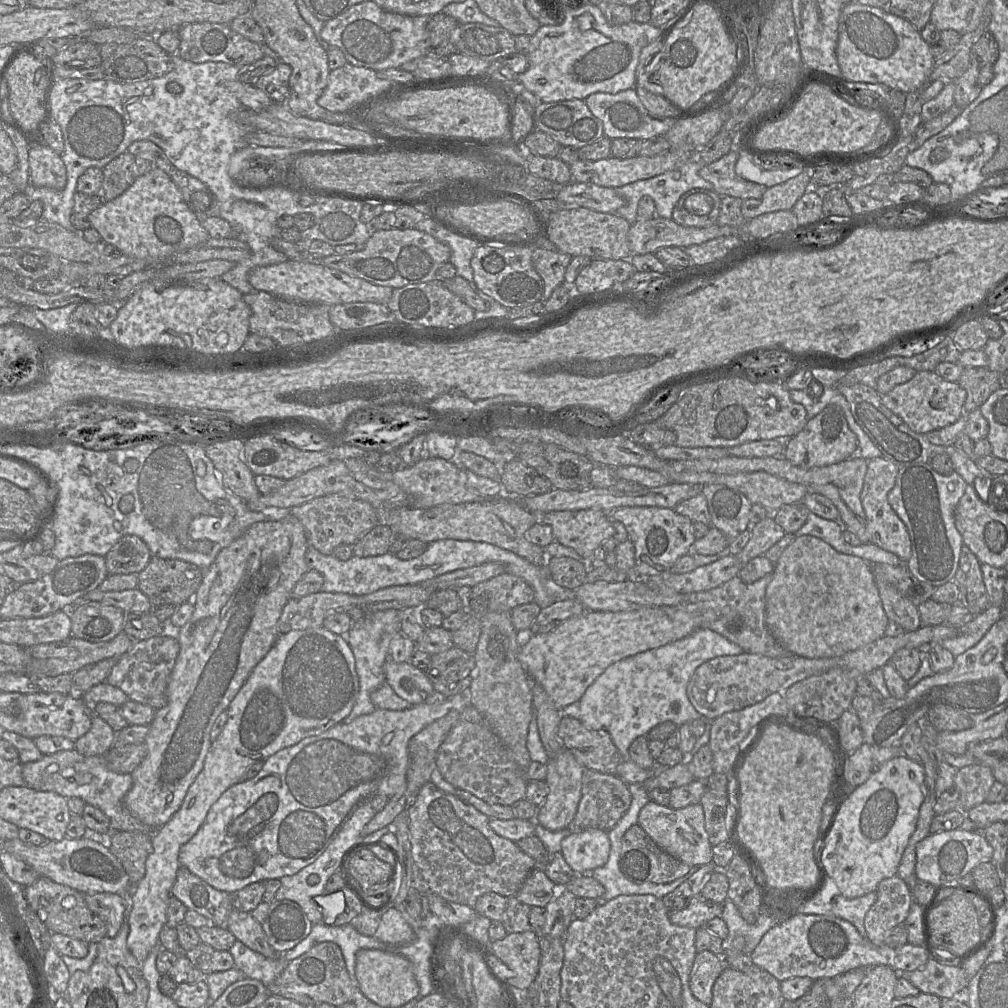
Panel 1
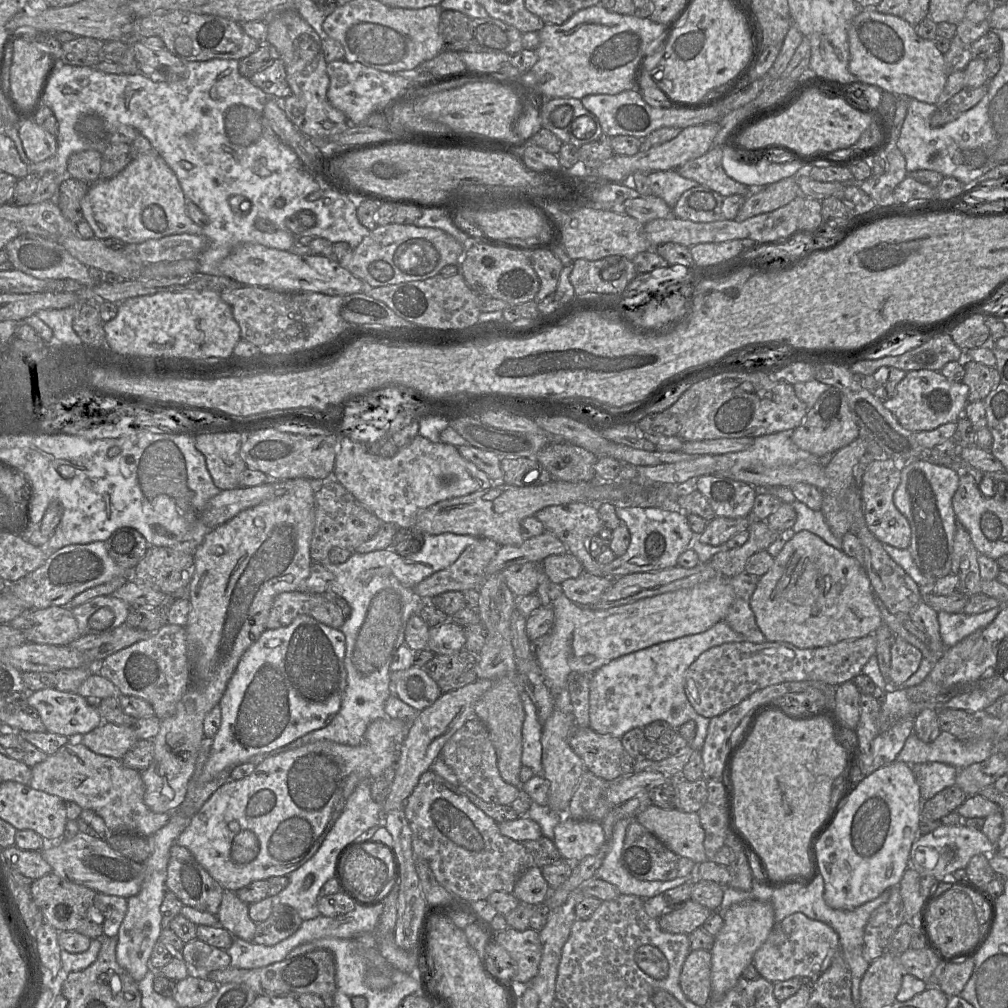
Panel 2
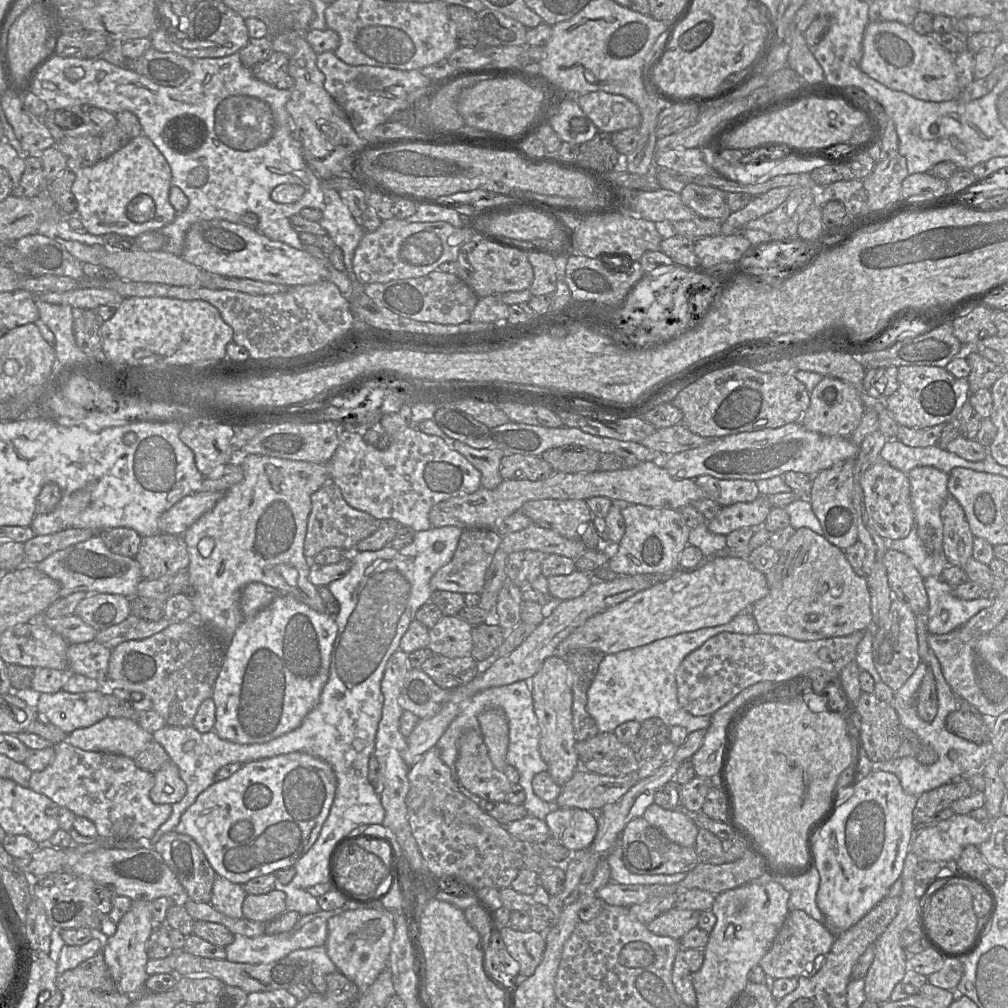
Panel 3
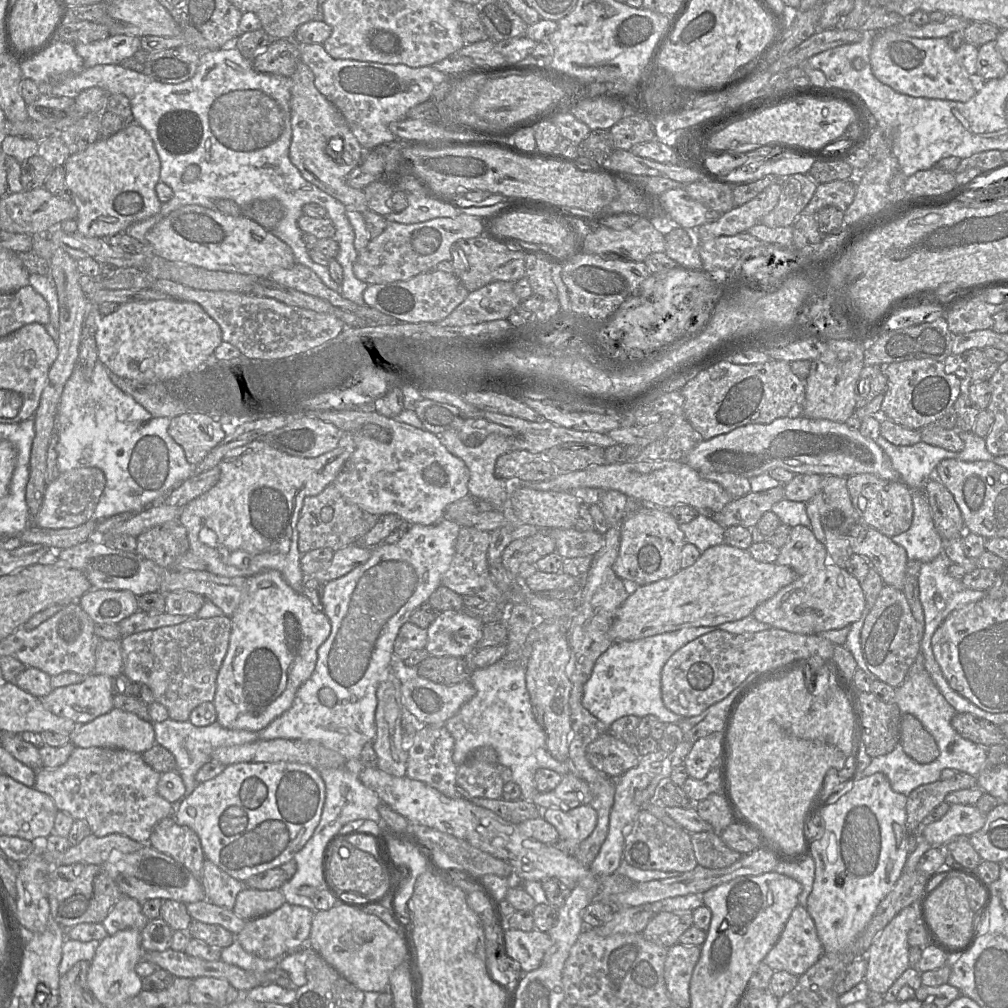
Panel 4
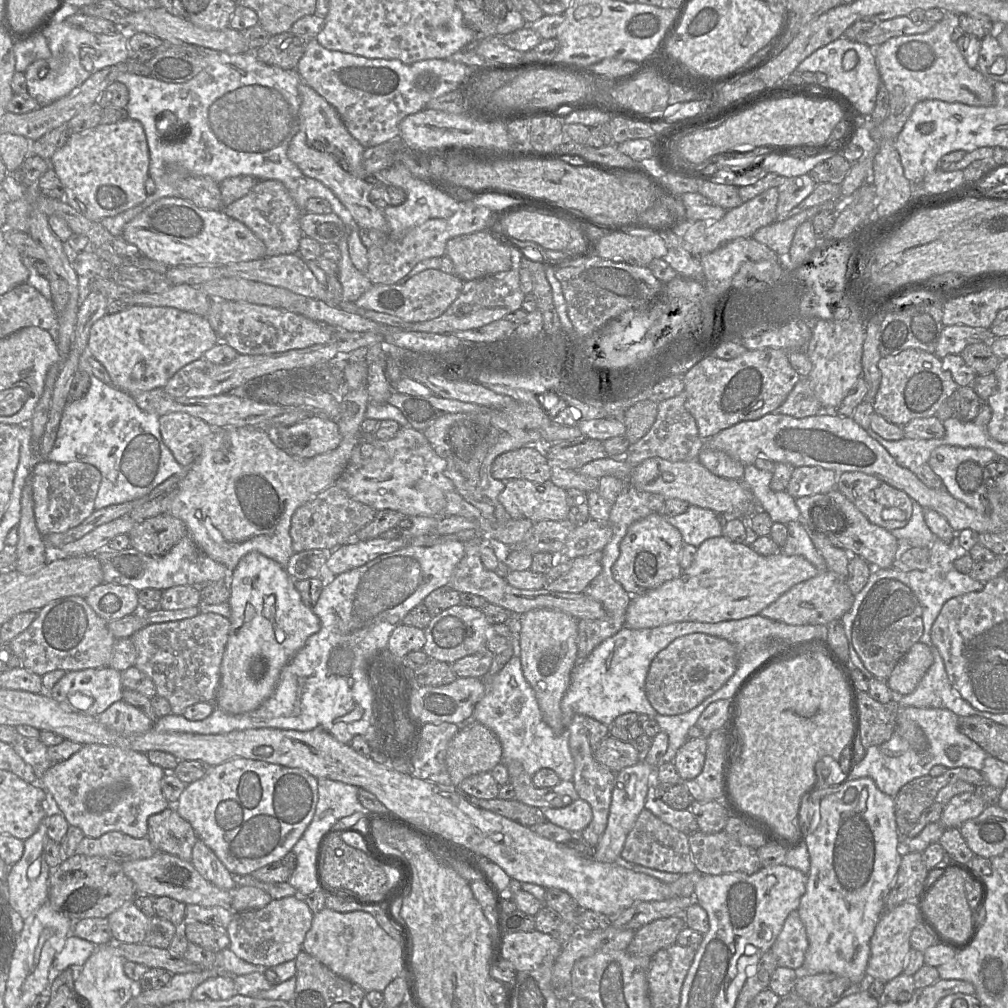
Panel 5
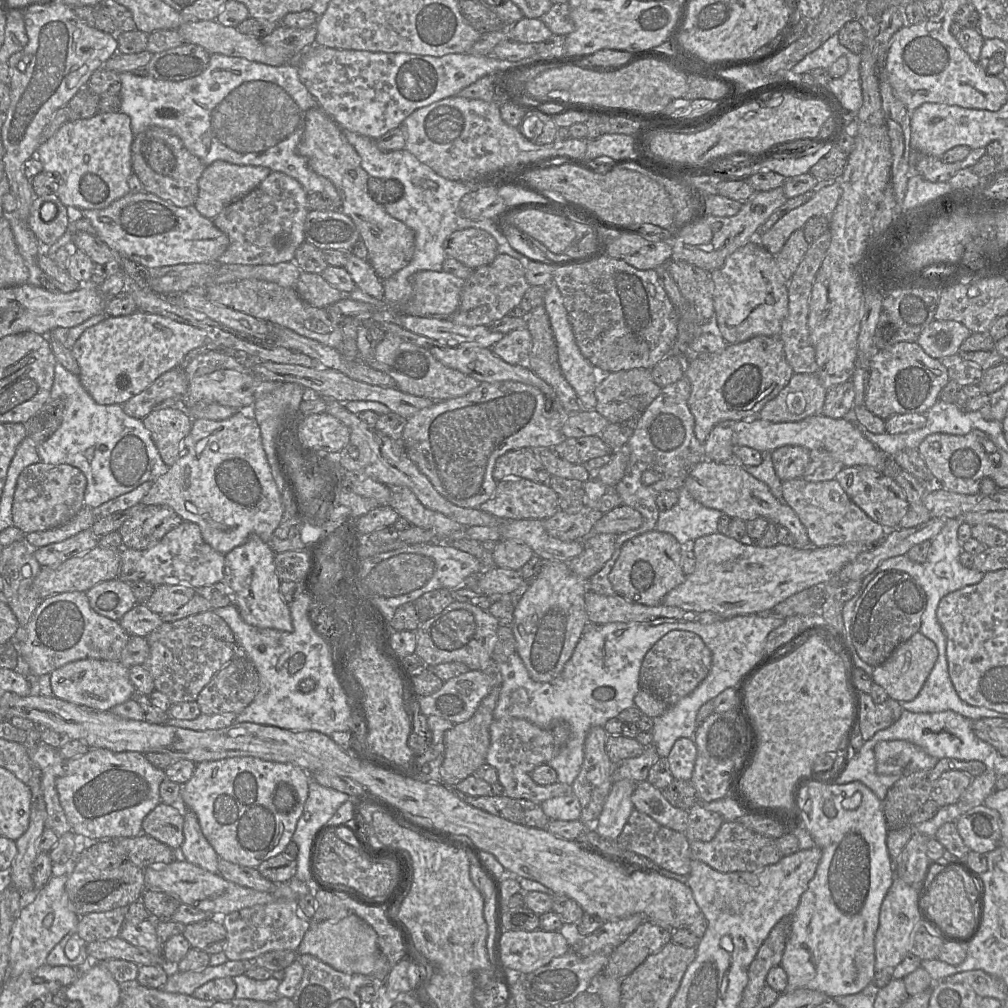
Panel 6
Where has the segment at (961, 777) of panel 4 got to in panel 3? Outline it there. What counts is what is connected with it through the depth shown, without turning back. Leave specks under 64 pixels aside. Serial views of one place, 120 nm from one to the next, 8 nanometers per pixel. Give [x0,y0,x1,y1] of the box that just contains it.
[913,779,973,825]

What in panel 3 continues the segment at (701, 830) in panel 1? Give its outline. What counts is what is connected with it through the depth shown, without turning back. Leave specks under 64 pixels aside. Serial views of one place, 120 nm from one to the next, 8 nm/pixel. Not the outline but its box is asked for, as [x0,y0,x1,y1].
[643,804,699,847]

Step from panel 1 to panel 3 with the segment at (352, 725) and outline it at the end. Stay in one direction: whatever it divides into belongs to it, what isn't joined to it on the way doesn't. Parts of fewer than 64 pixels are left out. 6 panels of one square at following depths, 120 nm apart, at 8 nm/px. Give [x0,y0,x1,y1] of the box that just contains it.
[174,752,336,885]

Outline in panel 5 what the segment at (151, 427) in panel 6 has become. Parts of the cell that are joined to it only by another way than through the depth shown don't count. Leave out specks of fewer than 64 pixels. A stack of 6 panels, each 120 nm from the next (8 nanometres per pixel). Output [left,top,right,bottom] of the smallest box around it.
[159,412,213,468]

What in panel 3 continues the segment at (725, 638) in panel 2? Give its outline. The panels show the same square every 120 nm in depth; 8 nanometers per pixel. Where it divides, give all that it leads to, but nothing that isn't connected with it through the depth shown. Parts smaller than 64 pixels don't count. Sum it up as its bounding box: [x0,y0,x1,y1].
[587,612,758,734]

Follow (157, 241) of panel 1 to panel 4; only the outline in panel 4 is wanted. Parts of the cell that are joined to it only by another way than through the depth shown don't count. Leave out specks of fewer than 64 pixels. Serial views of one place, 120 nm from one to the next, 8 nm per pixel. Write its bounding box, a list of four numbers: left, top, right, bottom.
[63,122,162,238]

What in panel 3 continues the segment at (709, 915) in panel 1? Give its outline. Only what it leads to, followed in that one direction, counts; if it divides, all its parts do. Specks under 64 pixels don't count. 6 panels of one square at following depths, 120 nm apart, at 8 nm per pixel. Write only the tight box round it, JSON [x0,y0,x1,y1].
[647,908,701,940]

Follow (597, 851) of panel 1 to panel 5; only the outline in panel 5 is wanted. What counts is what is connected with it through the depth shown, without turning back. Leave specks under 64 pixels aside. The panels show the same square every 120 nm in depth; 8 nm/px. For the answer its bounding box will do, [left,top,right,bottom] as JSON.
[541,799,592,834]

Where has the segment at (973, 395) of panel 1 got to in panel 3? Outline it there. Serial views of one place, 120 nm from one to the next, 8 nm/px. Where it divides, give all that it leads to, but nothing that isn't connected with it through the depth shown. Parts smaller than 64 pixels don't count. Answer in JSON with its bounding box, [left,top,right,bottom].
[955,343,1003,394]

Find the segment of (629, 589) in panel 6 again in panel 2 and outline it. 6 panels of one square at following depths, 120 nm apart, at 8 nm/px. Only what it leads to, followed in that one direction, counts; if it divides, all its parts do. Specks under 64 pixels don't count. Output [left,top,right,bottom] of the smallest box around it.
[602,505,696,578]

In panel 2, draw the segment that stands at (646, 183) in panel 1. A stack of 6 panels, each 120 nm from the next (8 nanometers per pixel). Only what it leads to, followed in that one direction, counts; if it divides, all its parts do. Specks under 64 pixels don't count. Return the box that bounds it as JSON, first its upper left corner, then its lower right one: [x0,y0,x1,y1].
[649,170,700,209]

